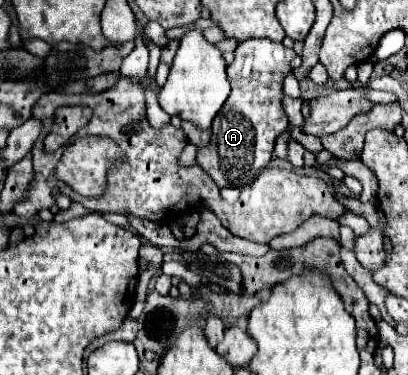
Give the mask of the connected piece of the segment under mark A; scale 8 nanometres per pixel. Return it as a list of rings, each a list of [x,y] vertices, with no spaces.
[[[248,39],[240,43],[234,51],[234,61],[228,65],[228,81],[232,85],[232,93],[226,99],[224,107],[216,113],[212,121],[212,137],[206,147],[198,147],[196,163],[212,177],[218,187],[238,187],[252,183],[252,179],[270,163],[274,141],[288,127],[288,117],[282,109],[282,79],[292,71],[290,61],[296,57],[294,49],[286,49],[282,43],[270,39]]]

